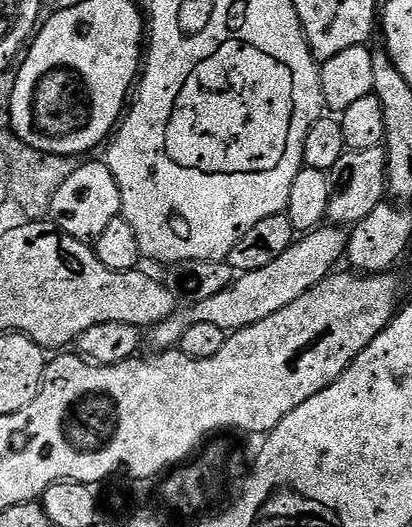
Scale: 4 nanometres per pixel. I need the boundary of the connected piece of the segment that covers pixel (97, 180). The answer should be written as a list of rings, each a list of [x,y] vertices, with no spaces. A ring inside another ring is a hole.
[[[83,162],[74,174],[69,174],[65,186],[61,186],[57,194],[53,194],[49,216],[65,234],[84,242],[94,242],[105,231],[105,226],[109,226],[113,218],[121,215],[122,210],[121,190],[109,166],[105,162],[99,164]]]

